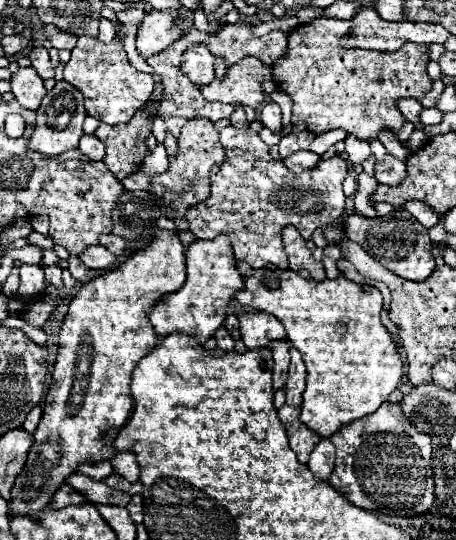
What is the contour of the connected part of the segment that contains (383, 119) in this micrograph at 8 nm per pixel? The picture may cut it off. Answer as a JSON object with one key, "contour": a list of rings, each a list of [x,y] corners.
{"contour":[[[316,18],[310,24],[298,26],[288,34],[288,54],[272,66],[274,82],[284,90],[292,102],[292,122],[306,122],[308,130],[322,134],[328,130],[344,128],[348,134],[354,134],[362,140],[376,140],[382,128],[398,132],[404,124],[404,116],[398,112],[398,98],[422,98],[432,88],[432,80],[426,74],[426,64],[430,62],[426,48],[414,42],[406,42],[396,52],[376,52],[376,50],[344,50],[340,40],[350,32],[350,20],[336,18]]]}

